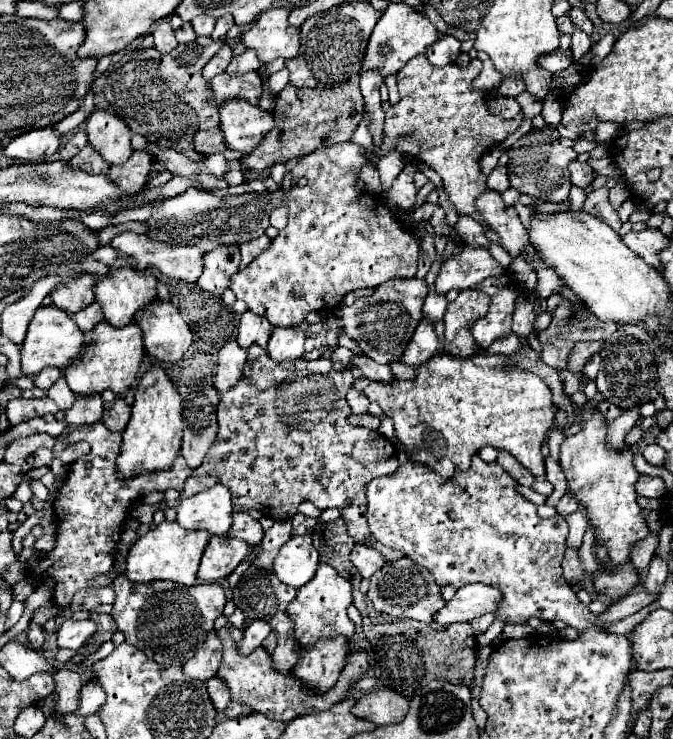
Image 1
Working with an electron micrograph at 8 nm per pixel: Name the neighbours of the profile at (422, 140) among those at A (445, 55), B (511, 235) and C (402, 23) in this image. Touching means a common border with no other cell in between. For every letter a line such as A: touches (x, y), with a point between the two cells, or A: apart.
A: touches (437, 66)
B: touches (479, 212)
C: touches (408, 62)

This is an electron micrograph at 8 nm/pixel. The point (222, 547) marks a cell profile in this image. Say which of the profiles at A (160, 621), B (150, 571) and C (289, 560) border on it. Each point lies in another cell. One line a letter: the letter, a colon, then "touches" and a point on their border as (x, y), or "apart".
A: touches (211, 581)
B: touches (200, 560)
C: apart

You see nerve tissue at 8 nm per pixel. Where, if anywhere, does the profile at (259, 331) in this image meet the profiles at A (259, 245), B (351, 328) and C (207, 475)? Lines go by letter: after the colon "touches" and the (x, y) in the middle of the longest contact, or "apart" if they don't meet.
A: apart
B: apart
C: touches (257, 345)

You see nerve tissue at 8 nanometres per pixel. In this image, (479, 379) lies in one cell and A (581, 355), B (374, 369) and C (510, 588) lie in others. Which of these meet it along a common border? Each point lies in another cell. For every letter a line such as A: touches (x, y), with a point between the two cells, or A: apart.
A: apart
B: touches (383, 383)
C: touches (442, 476)

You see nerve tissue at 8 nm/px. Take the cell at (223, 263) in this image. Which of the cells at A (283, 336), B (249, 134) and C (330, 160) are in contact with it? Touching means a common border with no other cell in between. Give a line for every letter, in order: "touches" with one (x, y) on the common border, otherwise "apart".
A: apart
B: apart
C: touches (231, 277)

